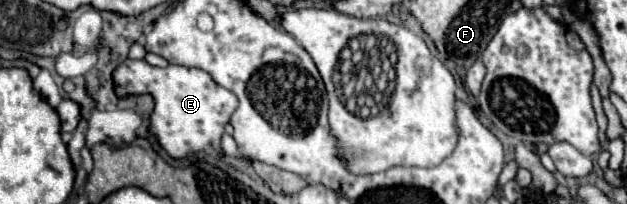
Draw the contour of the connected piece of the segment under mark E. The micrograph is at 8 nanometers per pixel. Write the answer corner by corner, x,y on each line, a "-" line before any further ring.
127,58
119,70
113,74
119,94
153,94
155,112
151,114
151,132
157,136
159,144
173,158
185,158
189,152
211,152
221,150
221,134
229,116
237,108
237,98
227,88
219,86
205,70
187,66
167,66
157,68
145,60

